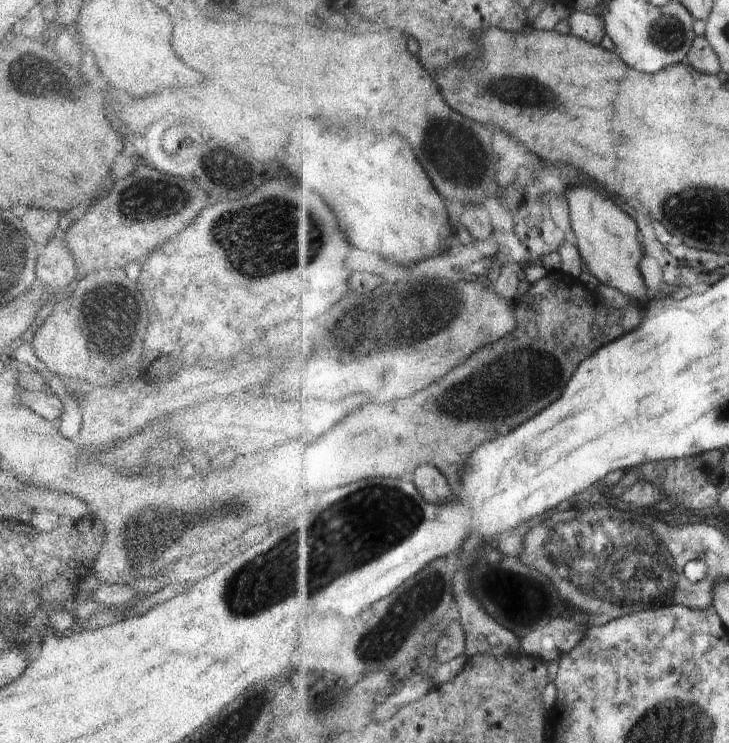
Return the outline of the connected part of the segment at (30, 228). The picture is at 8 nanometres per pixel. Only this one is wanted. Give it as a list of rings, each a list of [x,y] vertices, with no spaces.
[[[36,208],[26,210],[26,214],[22,216],[24,230],[30,234],[34,242],[38,242],[38,247],[40,244],[48,245],[50,239],[56,235],[58,220],[60,220],[58,212],[46,212],[46,210],[36,210]]]

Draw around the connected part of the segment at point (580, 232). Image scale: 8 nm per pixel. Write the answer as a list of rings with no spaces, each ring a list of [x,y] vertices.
[[[572,188],[568,192],[567,196],[569,200],[569,206],[571,209],[571,221],[573,231],[577,237],[577,247],[581,250],[584,260],[589,267],[591,273],[597,277],[600,282],[617,288],[620,292],[632,296],[632,299],[638,300],[638,304],[642,304],[640,300],[648,294],[652,294],[648,288],[647,280],[644,280],[644,275],[642,274],[642,268],[640,264],[643,262],[645,257],[643,242],[640,242],[638,234],[638,224],[636,220],[624,212],[614,200],[608,200],[608,198],[602,198],[598,192],[594,192],[592,188]]]

